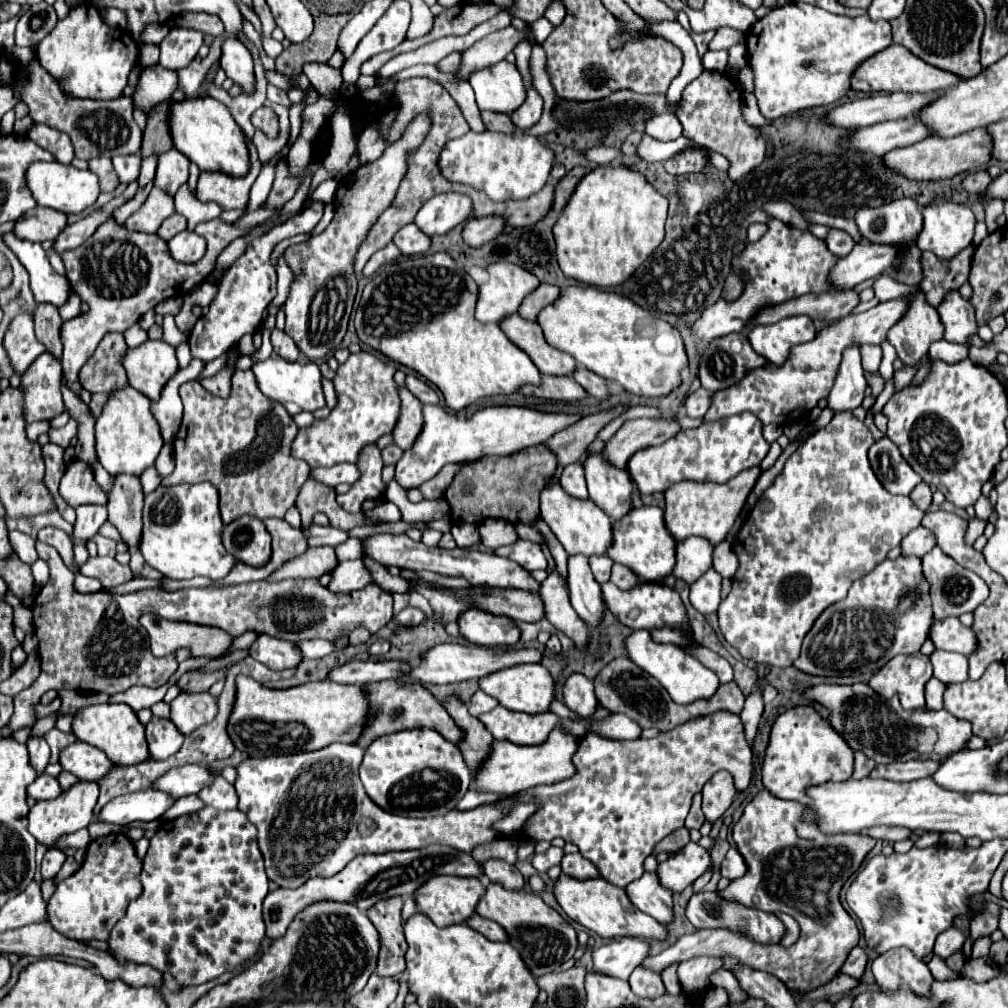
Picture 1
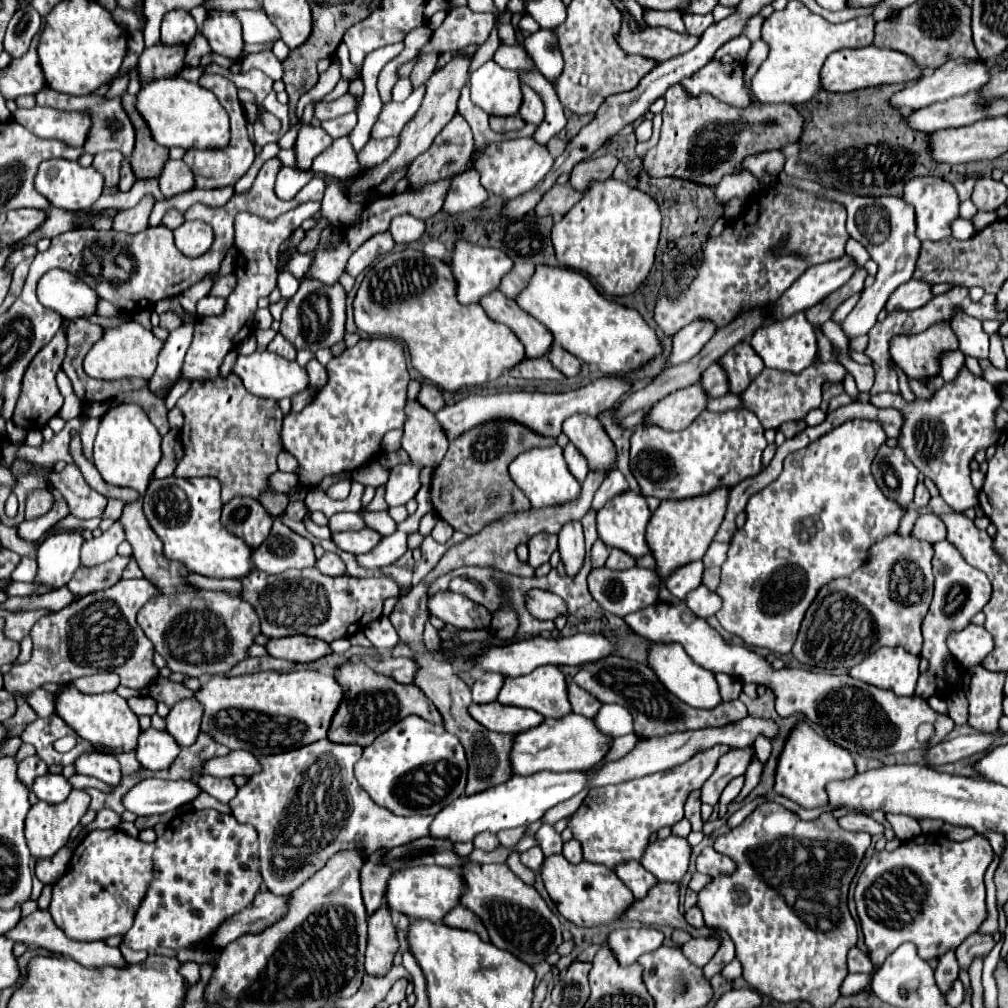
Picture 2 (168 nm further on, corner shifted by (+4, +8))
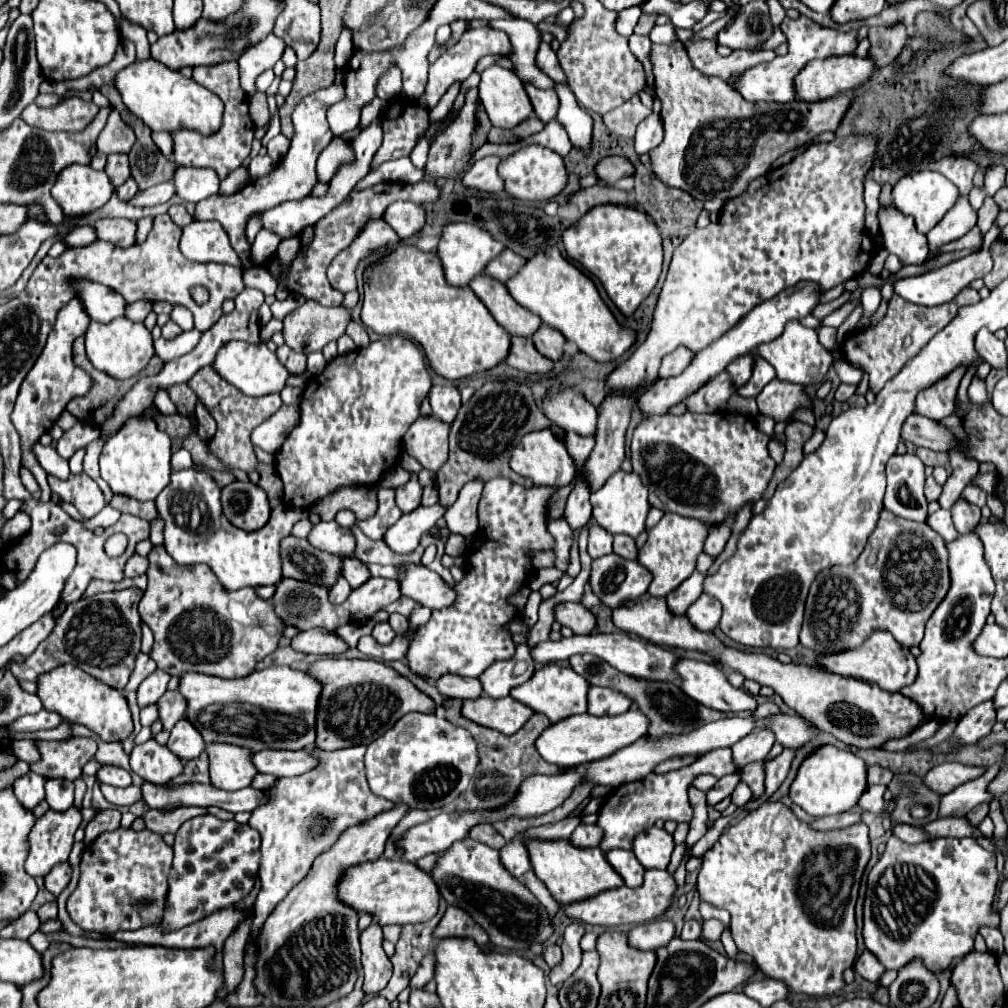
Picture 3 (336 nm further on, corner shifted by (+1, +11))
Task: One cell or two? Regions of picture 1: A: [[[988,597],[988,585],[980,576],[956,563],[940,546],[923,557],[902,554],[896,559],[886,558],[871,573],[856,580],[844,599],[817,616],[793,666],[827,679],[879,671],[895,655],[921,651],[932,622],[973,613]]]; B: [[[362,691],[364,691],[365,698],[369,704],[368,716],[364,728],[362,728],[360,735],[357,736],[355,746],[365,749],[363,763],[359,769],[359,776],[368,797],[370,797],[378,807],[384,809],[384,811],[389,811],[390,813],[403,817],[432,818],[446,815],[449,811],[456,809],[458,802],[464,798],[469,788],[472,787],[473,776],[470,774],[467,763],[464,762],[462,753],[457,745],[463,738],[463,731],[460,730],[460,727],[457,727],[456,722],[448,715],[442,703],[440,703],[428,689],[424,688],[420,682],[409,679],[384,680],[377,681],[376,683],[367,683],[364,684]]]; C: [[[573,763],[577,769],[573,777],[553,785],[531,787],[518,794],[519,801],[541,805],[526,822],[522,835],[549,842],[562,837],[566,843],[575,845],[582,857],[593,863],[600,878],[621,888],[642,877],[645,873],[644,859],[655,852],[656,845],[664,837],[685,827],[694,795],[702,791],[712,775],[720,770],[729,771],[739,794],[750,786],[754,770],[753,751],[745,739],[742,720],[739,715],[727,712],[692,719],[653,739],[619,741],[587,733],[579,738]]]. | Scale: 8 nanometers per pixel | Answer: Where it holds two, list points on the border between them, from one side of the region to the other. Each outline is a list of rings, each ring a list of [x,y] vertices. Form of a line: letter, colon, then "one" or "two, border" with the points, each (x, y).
A: two, border (921, 557), (922, 571), (929, 586), (933, 621)
B: two, border (456, 744), (449, 741), (434, 728), (421, 726), (396, 730), (379, 736), (365, 750)
C: one

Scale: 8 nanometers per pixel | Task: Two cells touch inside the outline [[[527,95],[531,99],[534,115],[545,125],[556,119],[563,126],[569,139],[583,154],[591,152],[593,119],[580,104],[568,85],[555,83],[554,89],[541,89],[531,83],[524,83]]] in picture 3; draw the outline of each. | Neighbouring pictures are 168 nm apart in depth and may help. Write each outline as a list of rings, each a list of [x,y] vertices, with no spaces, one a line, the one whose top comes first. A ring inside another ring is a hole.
[[[524,83],[524,88],[531,99],[534,115],[537,115],[545,125],[556,119],[560,103],[554,89],[541,89],[531,83]]]
[[[555,83],[554,92],[557,92],[560,103],[556,115],[558,125],[567,131],[572,146],[583,154],[589,154],[593,134],[593,119],[590,113],[578,104],[568,85]]]

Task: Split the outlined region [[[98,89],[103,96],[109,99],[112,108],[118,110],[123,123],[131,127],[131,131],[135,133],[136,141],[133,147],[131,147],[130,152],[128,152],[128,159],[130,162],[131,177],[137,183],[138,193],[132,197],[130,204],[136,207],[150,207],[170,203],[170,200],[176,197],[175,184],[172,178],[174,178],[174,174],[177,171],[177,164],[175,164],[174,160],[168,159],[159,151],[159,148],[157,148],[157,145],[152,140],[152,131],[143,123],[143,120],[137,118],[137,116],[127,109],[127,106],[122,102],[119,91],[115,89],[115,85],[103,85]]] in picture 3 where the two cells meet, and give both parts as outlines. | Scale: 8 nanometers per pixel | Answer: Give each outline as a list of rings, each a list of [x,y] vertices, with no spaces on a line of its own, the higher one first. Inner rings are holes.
[[[103,85],[98,88],[109,99],[112,108],[118,110],[123,123],[131,127],[136,141],[128,152],[131,177],[137,183],[138,191],[145,191],[152,186],[172,180],[177,171],[177,164],[164,156],[152,140],[152,131],[123,104],[115,85]]]
[[[172,179],[152,186],[152,188],[145,191],[138,191],[138,193],[132,197],[130,204],[136,207],[150,207],[170,203],[170,200],[174,197],[176,197],[176,189],[174,180]]]

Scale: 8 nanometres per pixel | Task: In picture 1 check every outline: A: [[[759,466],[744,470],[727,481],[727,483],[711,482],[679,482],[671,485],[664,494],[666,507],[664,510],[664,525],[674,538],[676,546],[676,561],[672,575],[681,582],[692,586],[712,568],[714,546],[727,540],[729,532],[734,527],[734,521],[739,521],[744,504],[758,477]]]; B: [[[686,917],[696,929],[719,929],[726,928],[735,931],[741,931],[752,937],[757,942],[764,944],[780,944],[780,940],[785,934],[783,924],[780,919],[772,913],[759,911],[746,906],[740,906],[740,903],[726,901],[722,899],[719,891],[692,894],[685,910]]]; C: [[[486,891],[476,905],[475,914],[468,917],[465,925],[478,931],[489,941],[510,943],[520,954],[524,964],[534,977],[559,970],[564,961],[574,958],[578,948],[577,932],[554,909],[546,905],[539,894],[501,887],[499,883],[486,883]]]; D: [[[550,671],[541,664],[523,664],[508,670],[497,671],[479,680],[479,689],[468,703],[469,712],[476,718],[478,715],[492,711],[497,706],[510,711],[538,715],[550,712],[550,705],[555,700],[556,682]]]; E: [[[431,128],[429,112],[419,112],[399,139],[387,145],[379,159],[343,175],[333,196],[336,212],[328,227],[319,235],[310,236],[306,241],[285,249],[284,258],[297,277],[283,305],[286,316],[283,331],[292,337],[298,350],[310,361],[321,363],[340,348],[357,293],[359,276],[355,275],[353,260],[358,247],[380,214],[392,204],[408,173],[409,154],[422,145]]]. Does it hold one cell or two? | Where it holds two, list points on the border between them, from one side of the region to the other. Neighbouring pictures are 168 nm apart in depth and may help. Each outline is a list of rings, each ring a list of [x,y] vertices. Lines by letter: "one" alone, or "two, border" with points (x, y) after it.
A: two, border (676, 543), (688, 536), (695, 535), (705, 538), (715, 545)
B: one
C: two, border (475, 914), (480, 914), (497, 922), (506, 933), (507, 941)
D: two, border (480, 690), (489, 694), (499, 705)
E: one

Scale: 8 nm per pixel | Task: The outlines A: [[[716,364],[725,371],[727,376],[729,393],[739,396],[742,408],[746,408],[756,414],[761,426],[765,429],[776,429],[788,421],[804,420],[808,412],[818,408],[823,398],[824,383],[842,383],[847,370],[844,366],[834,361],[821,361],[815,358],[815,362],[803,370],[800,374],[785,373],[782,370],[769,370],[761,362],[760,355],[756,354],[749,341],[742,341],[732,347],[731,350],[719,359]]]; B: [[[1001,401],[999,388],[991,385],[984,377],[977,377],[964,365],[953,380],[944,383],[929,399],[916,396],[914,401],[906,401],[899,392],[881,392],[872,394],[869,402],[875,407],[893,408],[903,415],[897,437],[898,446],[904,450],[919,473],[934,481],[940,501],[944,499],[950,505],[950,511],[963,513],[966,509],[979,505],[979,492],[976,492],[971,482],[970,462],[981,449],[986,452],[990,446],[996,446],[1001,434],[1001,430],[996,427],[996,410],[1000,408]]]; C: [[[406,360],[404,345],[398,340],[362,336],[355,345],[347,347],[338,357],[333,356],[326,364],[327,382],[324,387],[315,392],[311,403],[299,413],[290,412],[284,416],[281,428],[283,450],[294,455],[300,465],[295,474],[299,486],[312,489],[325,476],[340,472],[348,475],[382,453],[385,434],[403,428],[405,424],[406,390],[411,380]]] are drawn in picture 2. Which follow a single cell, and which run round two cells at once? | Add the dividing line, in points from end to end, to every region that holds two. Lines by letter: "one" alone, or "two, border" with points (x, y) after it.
A: two, border (764, 365), (751, 380), (737, 394)
B: one
C: one

